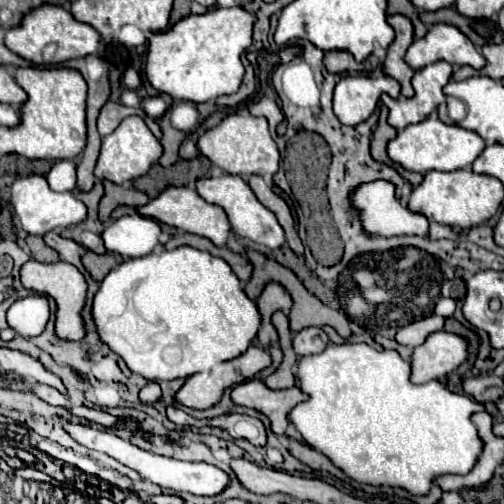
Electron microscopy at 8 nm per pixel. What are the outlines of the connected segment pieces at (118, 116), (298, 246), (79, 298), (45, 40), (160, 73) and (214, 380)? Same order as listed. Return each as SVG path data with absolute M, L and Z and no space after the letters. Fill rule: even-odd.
M107 102L101 112L99 112L99 118L97 118L97 130L101 136L107 136L111 134L117 124L129 114L129 108L123 106L121 102Z
M249 176L247 184L251 186L251 190L253 190L255 196L259 198L259 202L261 202L265 208L269 208L269 210L277 216L279 224L281 224L283 230L285 230L289 248L291 248L295 254L301 256L301 254L303 254L303 244L301 244L301 238L299 238L297 230L295 230L295 222L293 222L293 216L291 216L291 210L289 210L287 202L285 202L279 194L275 194L275 192L271 190L271 186L267 186L261 176Z
M29 260L21 268L21 284L37 294L51 296L57 304L55 312L55 334L61 340L81 340L85 336L83 320L81 320L81 308L85 304L85 292L87 292L87 282L83 274L69 262L55 262L55 264L41 264L37 260Z
M41 4L41 6L33 8L31 12L27 12L21 18L19 26L9 28L7 34L5 34L5 46L9 50L13 50L15 54L19 54L25 60L31 60L35 64L45 62L43 50L49 44L57 46L51 60L53 62L65 62L65 60L71 60L71 58L81 58L81 56L87 56L87 54L95 54L97 46L99 46L99 34L89 24L77 22L69 10L65 10L63 6L55 6L55 4Z
M241 6L215 8L205 14L189 14L175 22L169 30L149 38L145 76L149 84L171 98L207 102L223 94L239 90L243 78L241 54L251 46L255 14Z
M249 346L245 354L241 354L239 358L235 360L229 360L229 362L223 362L219 364L217 368L213 370L205 370L205 372L199 372L199 374L193 374L191 378L187 378L187 382L177 390L175 394L175 400L183 406L189 406L189 408L197 408L197 410L205 410L205 408L211 408L215 406L221 396L223 396L223 390L225 388L231 388L235 386L237 382L245 382L249 378L253 378L257 372L261 372L263 368L269 368L271 366L271 356L259 348L259 346Z

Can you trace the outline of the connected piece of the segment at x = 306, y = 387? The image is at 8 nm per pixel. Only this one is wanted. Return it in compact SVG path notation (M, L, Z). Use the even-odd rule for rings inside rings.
M329 344L321 354L303 356L297 366L301 390L309 394L305 404L291 410L289 420L295 424L303 440L325 454L349 478L373 484L405 488L411 494L427 494L435 476L467 474L479 456L479 436L475 424L469 420L473 412L483 410L467 394L453 394L441 382L415 386L409 382L409 362L401 360L397 352L377 352L367 344Z

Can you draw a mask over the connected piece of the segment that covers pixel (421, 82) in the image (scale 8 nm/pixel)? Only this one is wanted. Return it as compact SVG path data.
M443 60L417 70L413 76L413 98L400 95L393 100L389 94L383 93L381 100L389 108L389 124L397 130L403 130L409 124L425 120L445 100L443 86L449 82L451 70L451 64Z

